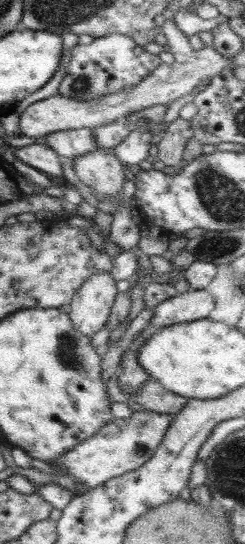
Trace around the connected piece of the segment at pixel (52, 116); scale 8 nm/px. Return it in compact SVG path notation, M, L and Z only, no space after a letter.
M165 20L159 29L166 35L170 47L169 51L176 59L171 65L161 63L131 89L114 91L102 95L99 99L79 101L78 99L56 94L37 101L23 110L20 115L17 134L35 138L49 135L53 131L77 128L95 129L95 127L122 121L128 115L141 109L147 109L147 107L153 107L153 105L169 105L173 101L183 98L202 80L215 77L228 67L227 57L221 55L212 46L205 46L201 50L193 50L191 44L189 44L189 38L175 25L173 20Z

